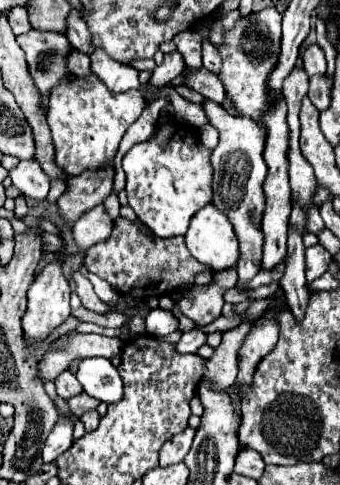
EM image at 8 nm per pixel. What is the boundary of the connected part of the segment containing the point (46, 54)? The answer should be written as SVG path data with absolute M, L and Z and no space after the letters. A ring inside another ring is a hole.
M34 28L20 34L16 40L26 52L30 76L38 86L44 104L48 104L50 90L58 86L64 76L68 76L66 56L72 46L66 36L52 36L52 32L40 32Z

